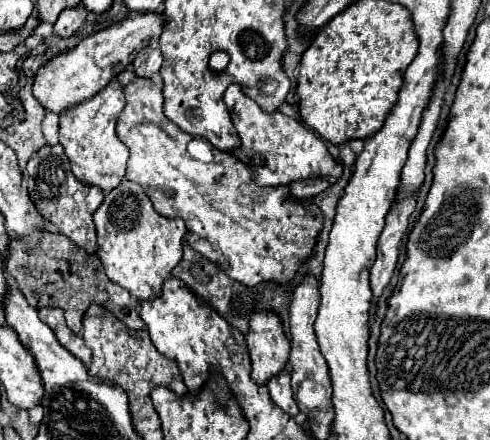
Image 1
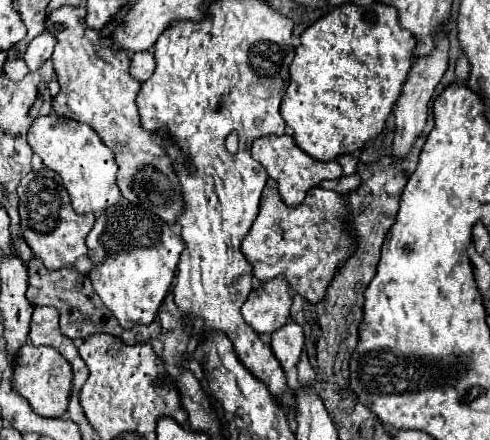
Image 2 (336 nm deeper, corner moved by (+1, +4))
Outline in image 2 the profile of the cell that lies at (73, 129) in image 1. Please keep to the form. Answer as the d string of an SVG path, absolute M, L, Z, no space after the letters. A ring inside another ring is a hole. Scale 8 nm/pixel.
M54 114L40 116L28 130L28 144L32 152L40 156L42 164L62 178L76 214L100 212L120 202L122 196L116 186L118 166L114 154L90 126L78 126L74 120L58 118Z

